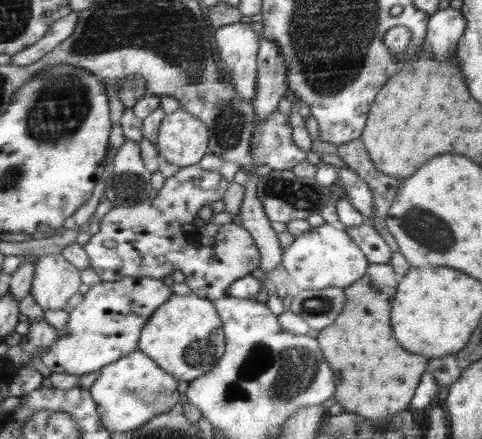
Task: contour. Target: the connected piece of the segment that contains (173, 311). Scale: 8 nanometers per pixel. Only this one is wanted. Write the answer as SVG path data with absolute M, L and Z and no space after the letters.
M174 293L171 301L156 311L153 319L144 328L139 349L147 352L163 367L180 380L189 383L207 374L222 357L226 349L226 337L222 322L214 304L194 293Z

